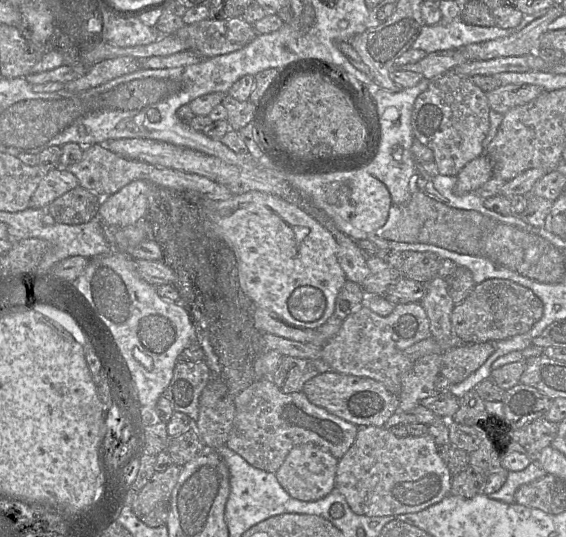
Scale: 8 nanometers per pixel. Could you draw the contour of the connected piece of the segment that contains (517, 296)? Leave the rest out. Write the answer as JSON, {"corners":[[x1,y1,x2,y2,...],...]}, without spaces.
{"corners":[[488,279,454,306,452,333,466,343,496,342,528,332,542,315,543,303,532,290,508,279]]}

